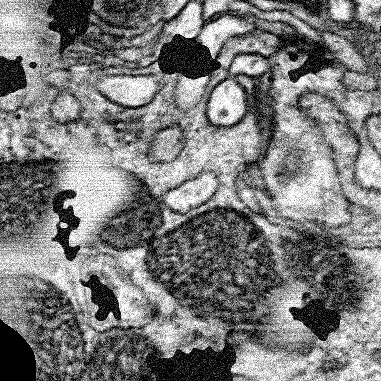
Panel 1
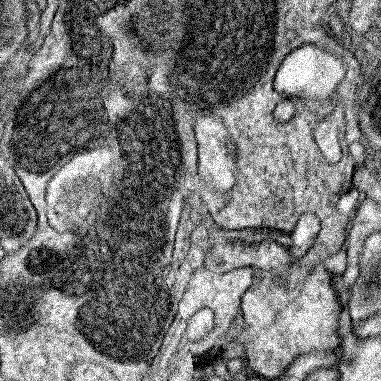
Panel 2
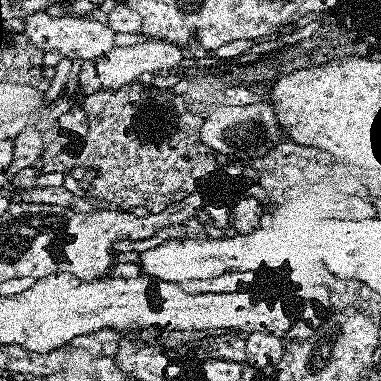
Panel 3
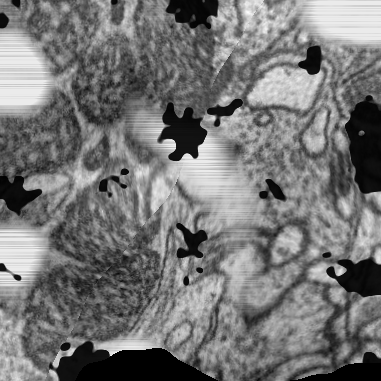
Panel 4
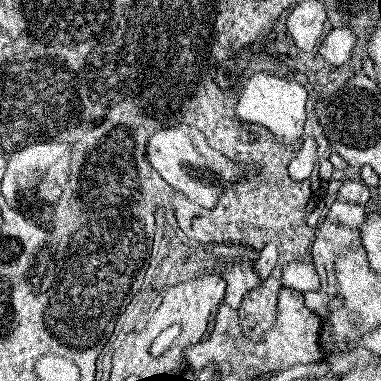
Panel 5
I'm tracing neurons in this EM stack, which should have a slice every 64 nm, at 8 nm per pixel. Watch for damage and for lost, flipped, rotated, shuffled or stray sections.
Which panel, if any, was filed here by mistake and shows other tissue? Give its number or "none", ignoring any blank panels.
3

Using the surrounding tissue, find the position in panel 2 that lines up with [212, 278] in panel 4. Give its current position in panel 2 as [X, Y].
[238, 268]

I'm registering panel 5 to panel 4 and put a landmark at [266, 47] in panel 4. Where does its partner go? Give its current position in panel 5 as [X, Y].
[247, 43]

